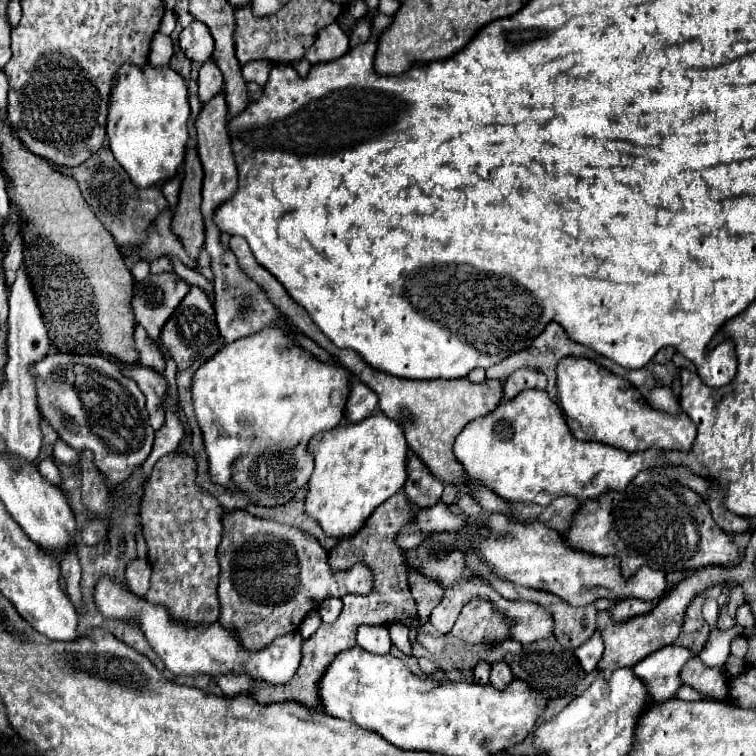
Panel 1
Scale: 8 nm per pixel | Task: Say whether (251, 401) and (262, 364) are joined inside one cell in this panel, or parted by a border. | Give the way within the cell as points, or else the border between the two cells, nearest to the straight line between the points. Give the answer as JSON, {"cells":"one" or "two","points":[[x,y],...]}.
{"cells":"one","points":[[253,383]]}

